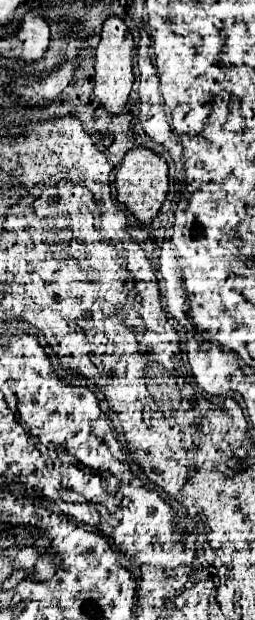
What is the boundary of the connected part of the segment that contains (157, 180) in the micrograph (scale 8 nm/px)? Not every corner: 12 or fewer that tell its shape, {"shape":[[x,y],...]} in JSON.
{"shape":[[143,146],[117,170],[117,200],[149,226],[169,192],[167,162]]}

